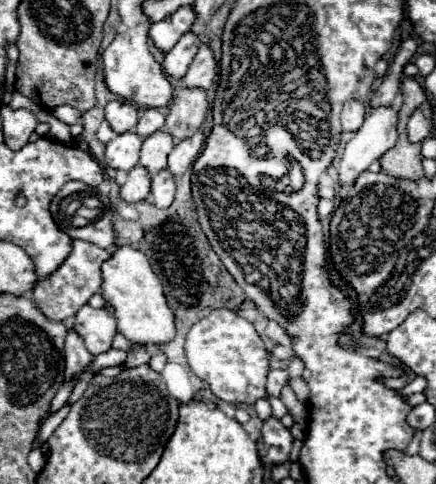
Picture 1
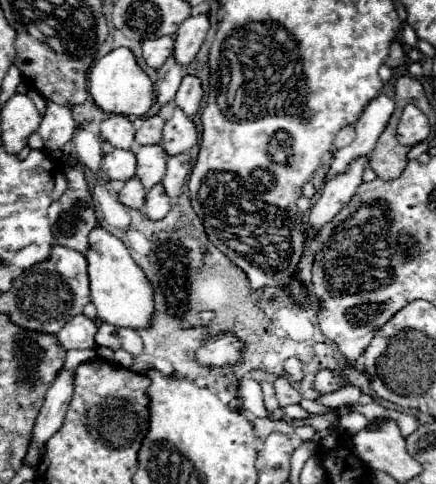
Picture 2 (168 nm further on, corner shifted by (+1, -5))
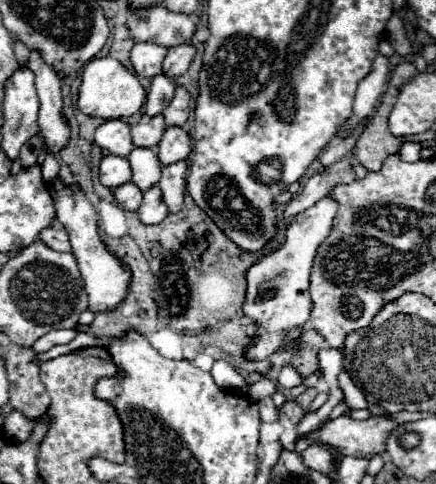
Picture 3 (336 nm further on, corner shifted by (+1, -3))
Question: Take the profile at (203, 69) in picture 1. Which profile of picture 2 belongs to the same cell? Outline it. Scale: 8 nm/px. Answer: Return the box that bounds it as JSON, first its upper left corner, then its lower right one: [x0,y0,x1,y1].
[175,75,203,117]

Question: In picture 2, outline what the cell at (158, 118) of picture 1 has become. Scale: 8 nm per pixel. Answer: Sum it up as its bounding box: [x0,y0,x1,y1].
[135,115,163,145]

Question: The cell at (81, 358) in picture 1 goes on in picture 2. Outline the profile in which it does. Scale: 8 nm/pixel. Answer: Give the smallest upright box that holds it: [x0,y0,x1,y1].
[23,349,97,467]

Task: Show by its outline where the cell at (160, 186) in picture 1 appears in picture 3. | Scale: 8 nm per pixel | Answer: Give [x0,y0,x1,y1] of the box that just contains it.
[137,185,169,225]

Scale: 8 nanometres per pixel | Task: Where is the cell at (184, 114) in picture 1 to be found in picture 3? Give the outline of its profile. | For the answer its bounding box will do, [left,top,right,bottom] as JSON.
[157,127,191,165]

